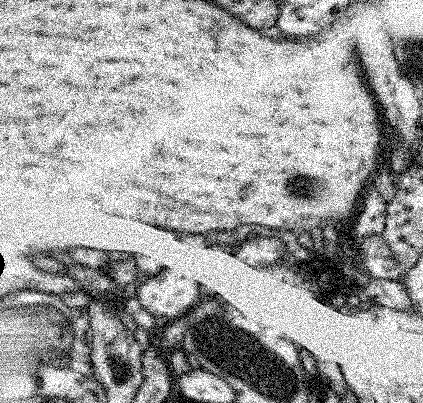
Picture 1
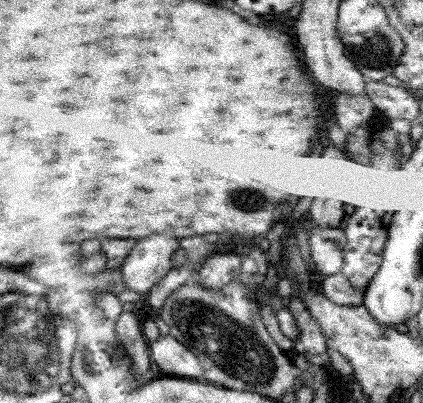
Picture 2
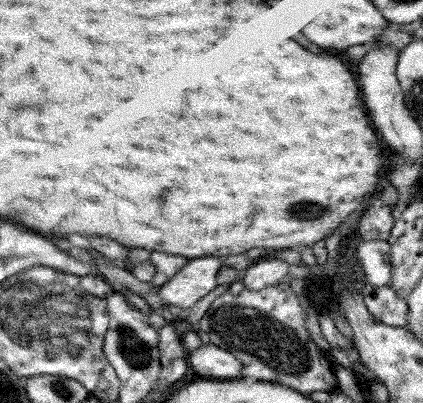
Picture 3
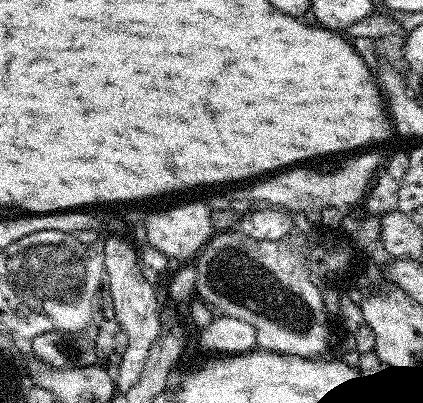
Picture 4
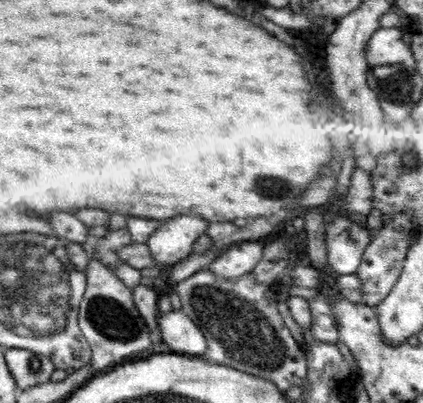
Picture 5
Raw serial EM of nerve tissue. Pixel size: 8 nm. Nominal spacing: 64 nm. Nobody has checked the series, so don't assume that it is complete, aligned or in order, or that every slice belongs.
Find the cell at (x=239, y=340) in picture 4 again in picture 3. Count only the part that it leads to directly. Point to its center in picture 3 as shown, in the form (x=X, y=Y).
(x=208, y=361)

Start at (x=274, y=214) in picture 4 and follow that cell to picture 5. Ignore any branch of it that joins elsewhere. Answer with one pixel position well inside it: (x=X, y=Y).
(x=240, y=260)

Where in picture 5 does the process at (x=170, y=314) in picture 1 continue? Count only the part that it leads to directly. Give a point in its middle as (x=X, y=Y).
(x=174, y=242)

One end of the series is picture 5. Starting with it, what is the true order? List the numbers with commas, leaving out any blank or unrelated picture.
5, 2, 3, 1, 4

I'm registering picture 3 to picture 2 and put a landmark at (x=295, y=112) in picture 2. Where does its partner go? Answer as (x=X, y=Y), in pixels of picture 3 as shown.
(x=347, y=158)

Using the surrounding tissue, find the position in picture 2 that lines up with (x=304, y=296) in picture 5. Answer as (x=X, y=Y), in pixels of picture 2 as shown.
(x=286, y=308)

